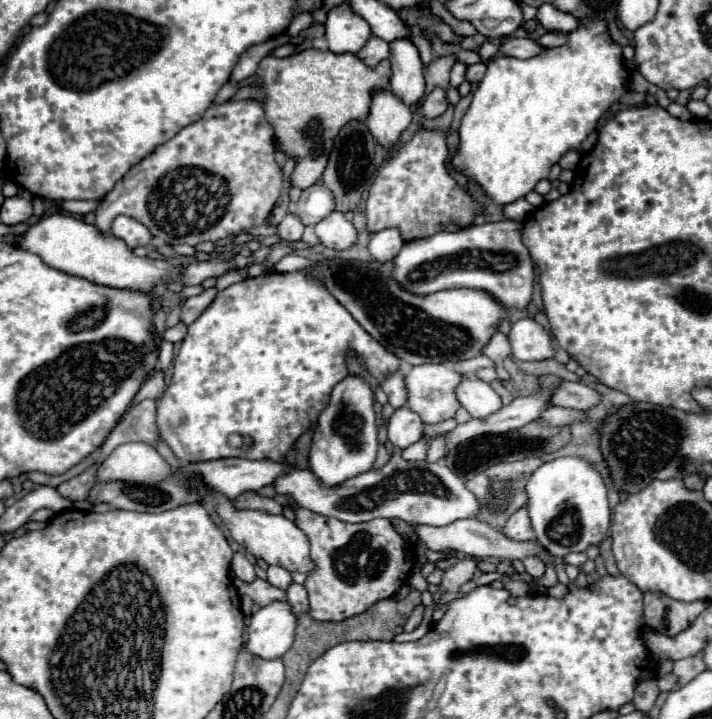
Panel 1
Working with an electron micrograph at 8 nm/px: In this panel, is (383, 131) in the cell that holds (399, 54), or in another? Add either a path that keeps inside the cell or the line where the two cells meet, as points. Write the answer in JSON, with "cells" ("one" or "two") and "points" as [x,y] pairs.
{"cells":"two","points":[[389,88],[390,91],[393,91],[398,97],[400,97],[400,99],[402,99],[402,101],[406,105],[410,106]]}

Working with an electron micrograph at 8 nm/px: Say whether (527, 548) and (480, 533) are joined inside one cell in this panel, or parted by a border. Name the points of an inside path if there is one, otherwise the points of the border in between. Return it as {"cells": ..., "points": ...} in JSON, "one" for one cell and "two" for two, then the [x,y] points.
{"cells":"one","points":[[493,538]]}

